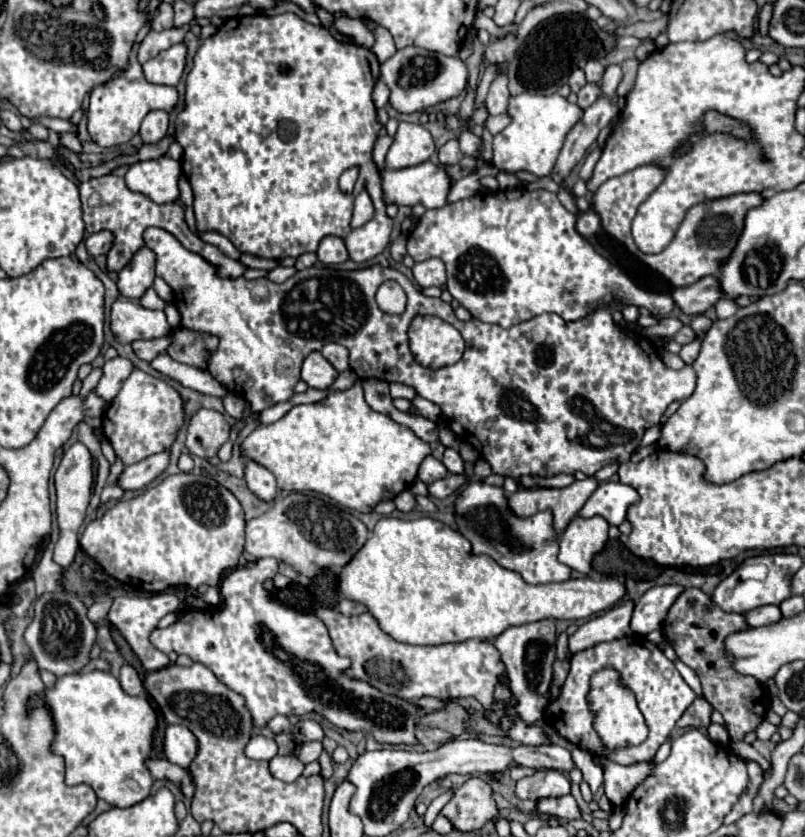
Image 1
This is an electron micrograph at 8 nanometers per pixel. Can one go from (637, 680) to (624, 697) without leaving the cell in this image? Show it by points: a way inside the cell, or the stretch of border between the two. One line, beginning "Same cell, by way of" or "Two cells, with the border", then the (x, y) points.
Two cells, with the border (648, 729), (646, 719), (638, 708), (636, 695), (622, 682), (622, 674), (615, 668), (608, 666), (596, 672), (591, 677), (587, 693)

